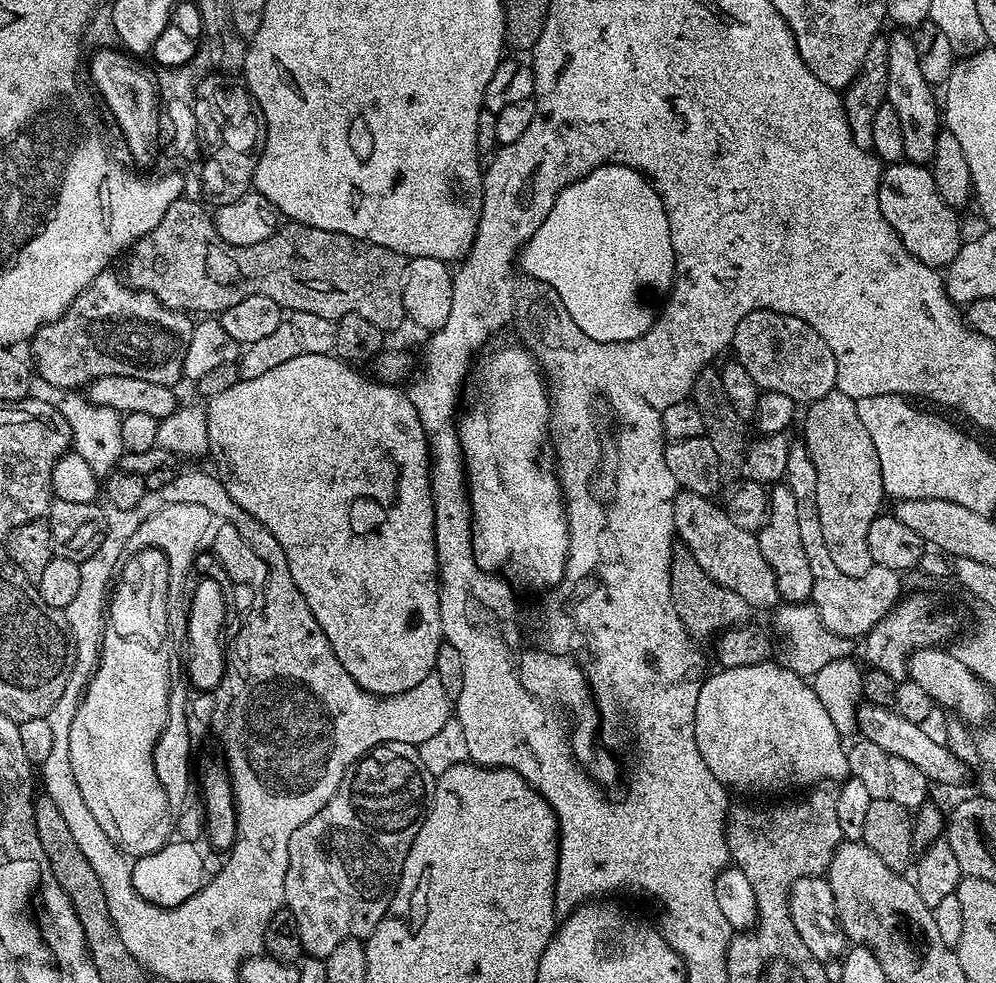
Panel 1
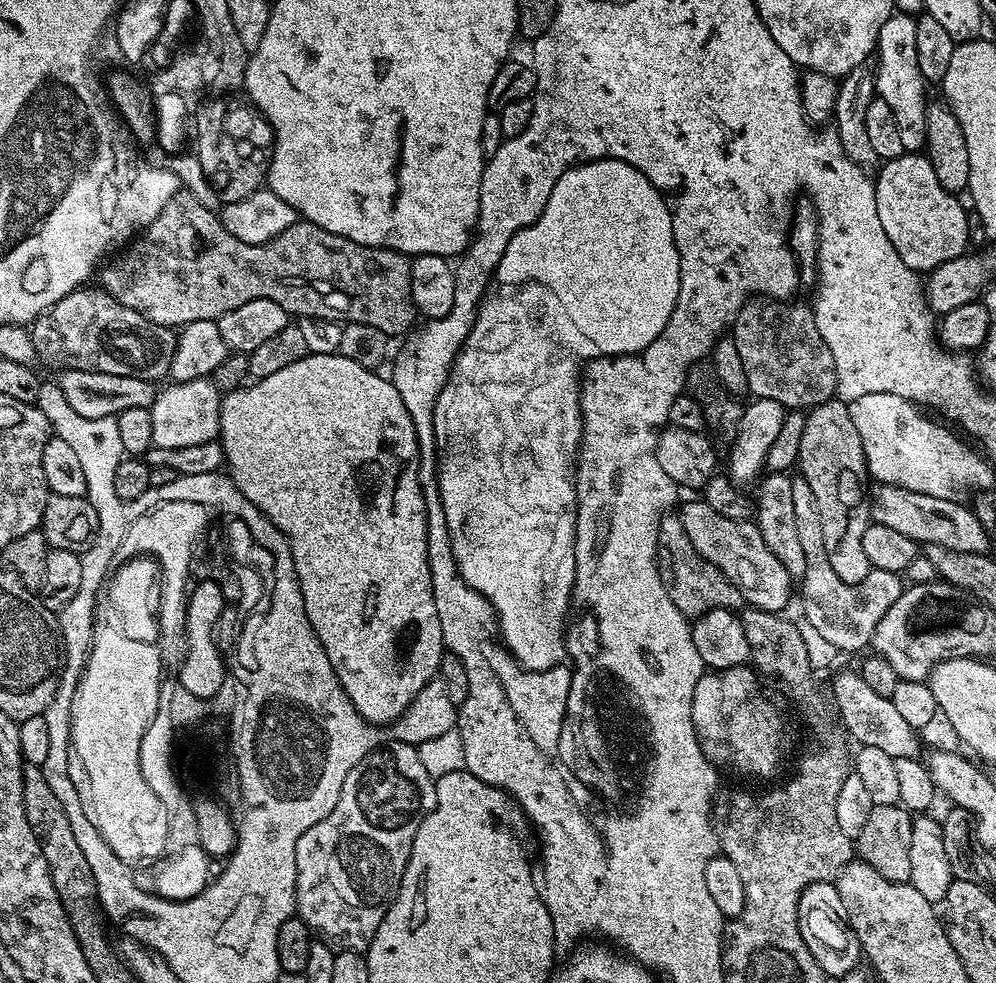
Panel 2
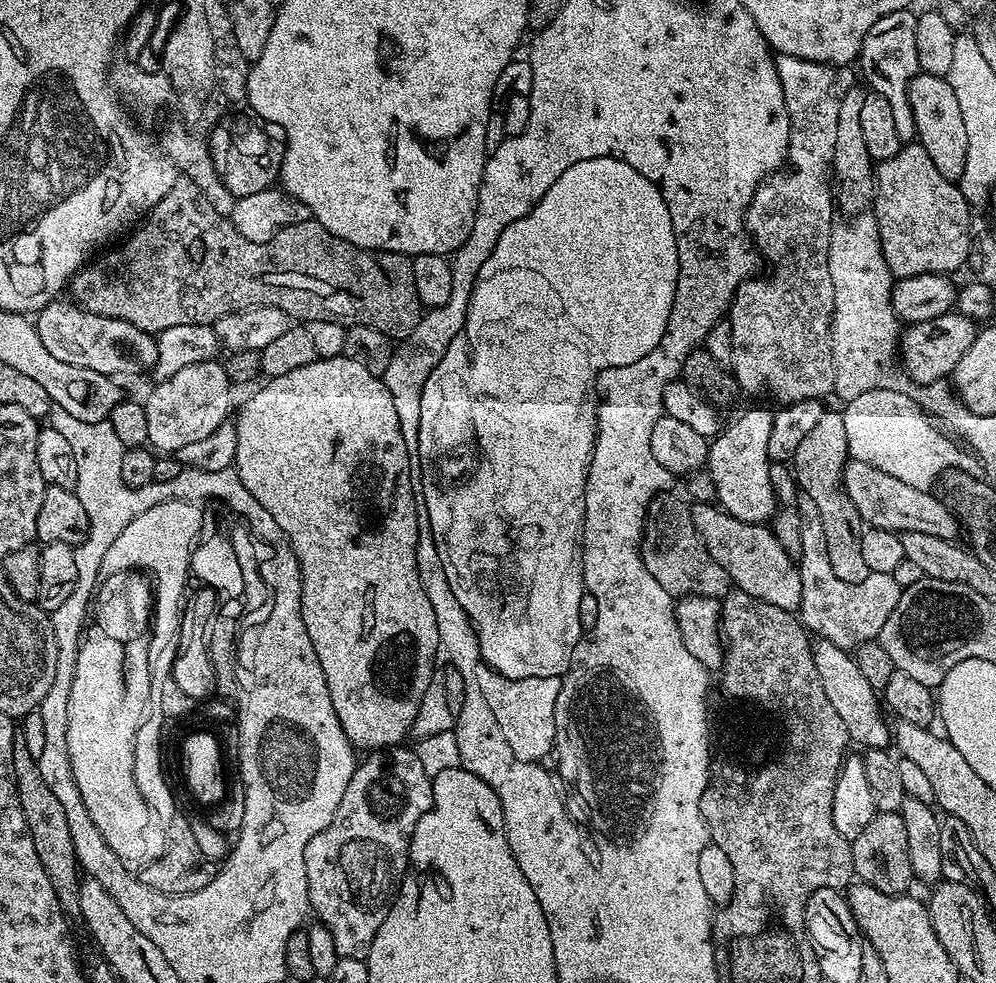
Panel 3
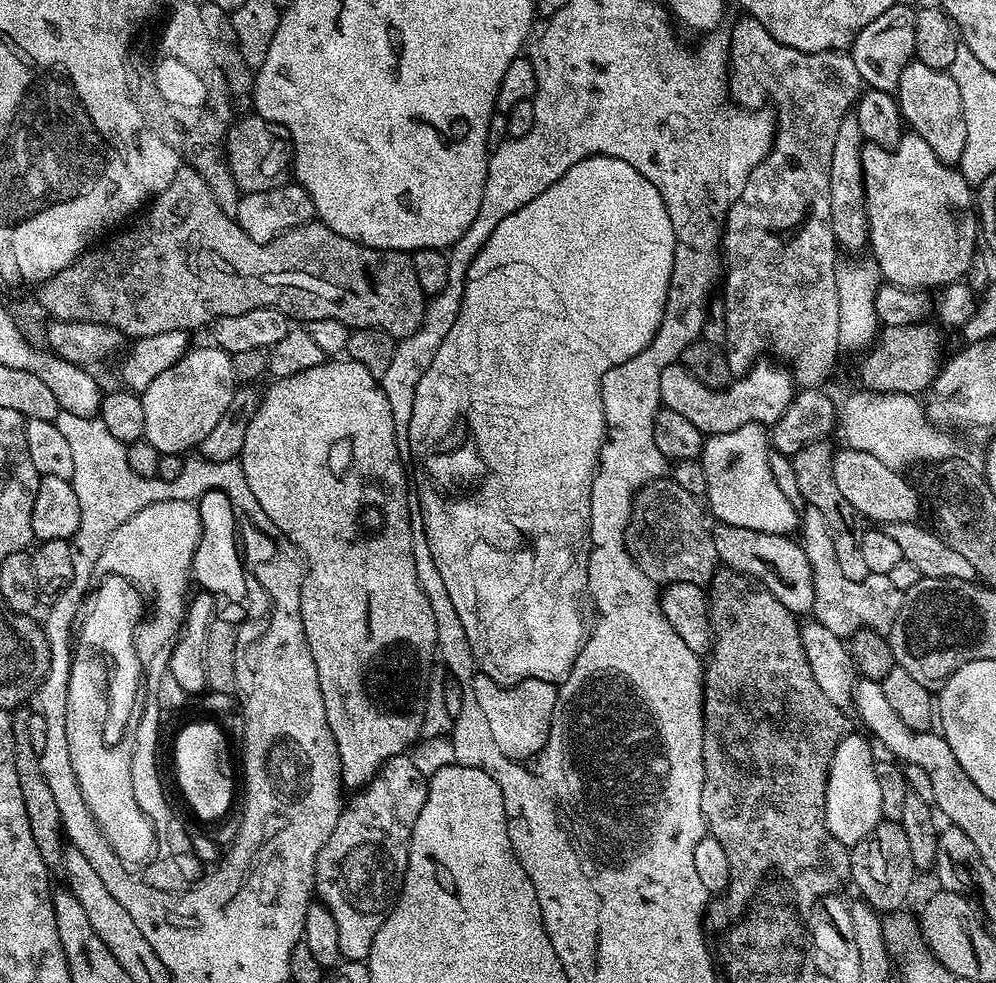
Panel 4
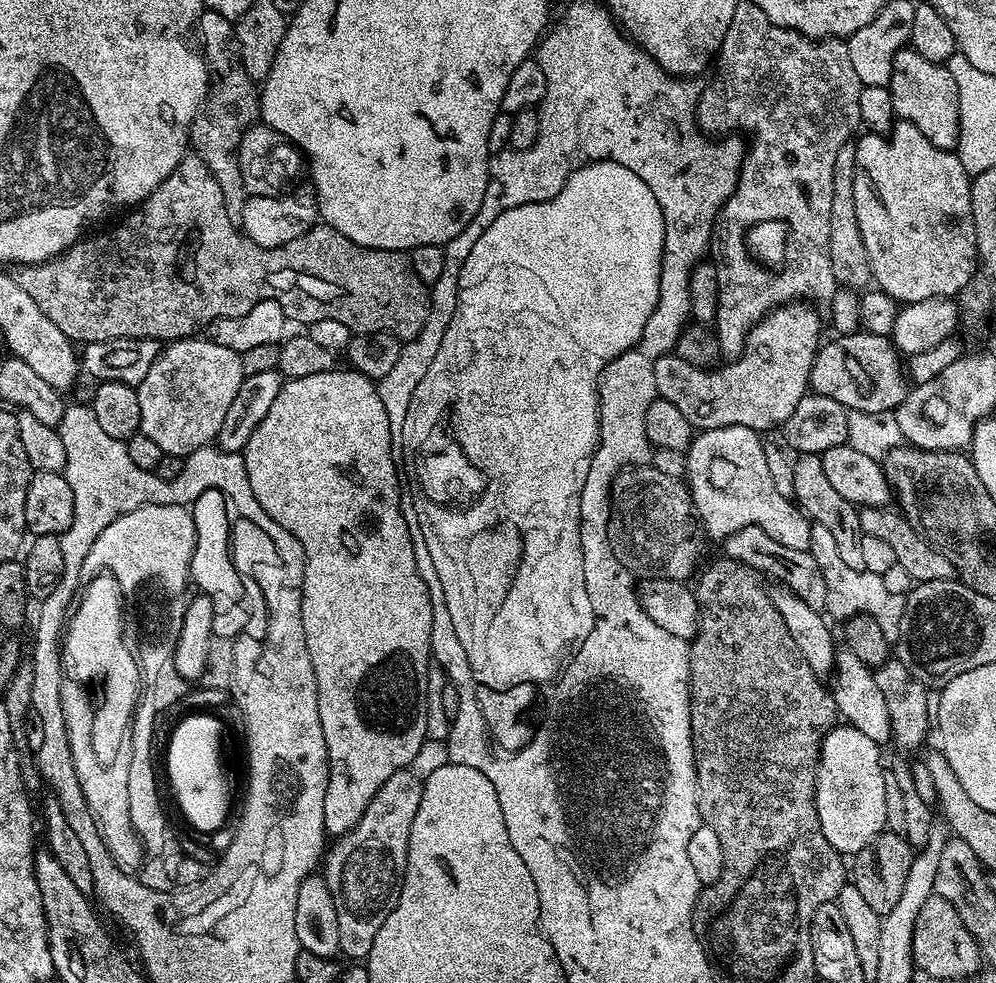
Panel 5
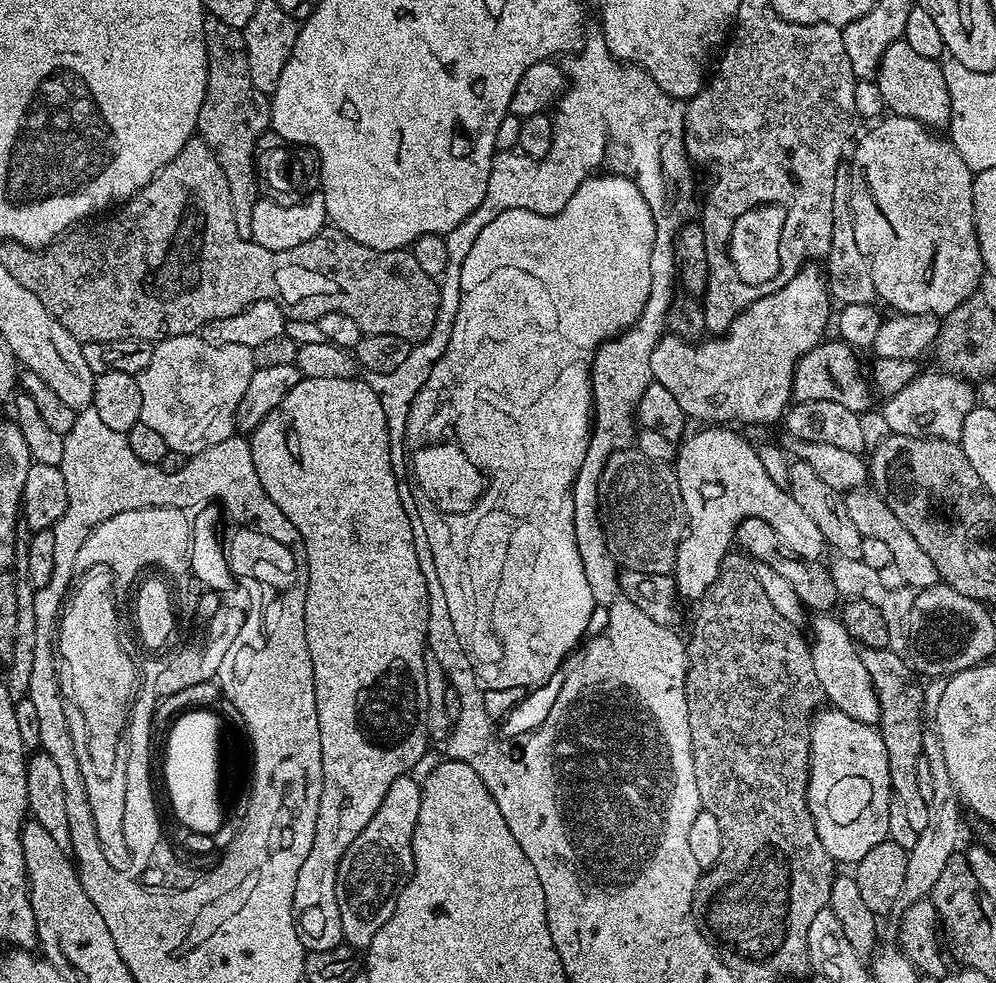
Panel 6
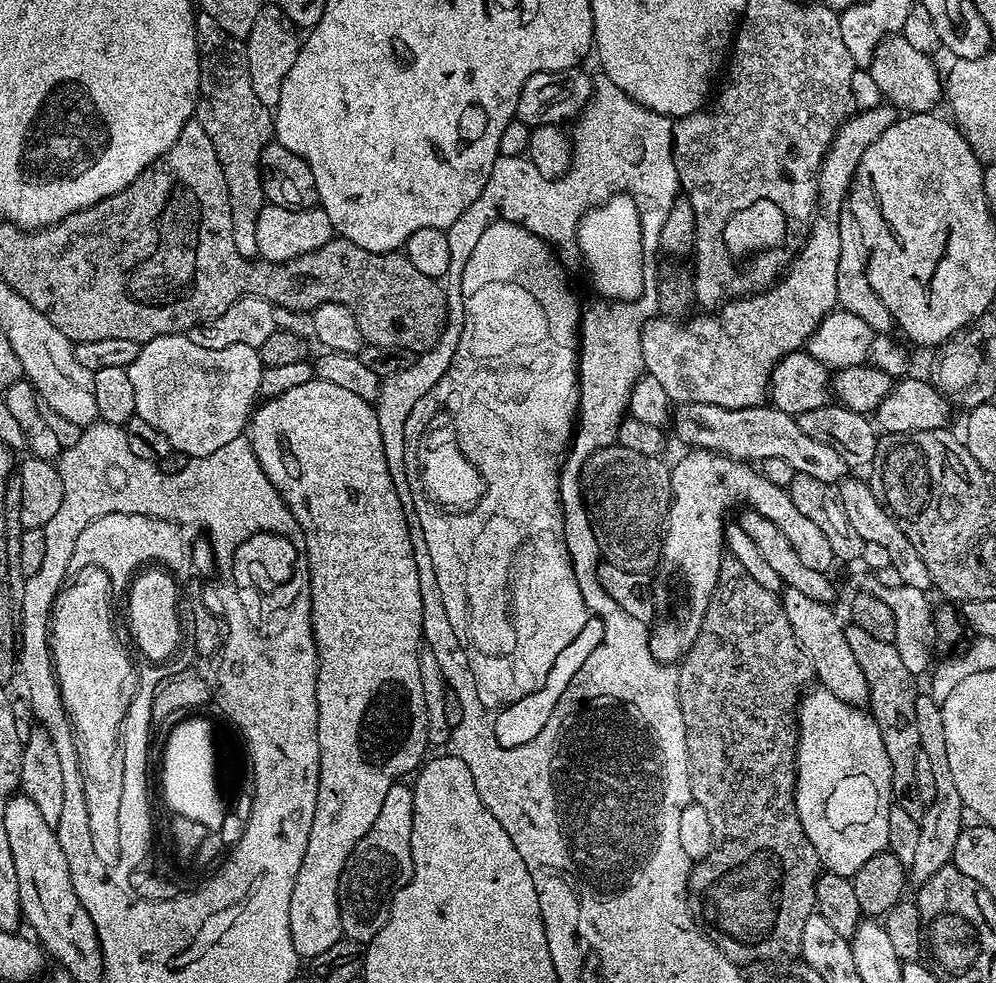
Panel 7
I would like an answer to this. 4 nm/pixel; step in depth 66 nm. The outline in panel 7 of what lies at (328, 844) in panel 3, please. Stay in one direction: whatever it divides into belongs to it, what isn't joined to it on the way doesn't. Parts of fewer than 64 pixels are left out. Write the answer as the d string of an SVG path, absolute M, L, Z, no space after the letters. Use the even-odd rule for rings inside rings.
M404 782L392 784L374 826L370 826L367 834L356 843L340 875L340 930L347 939L367 945L368 941L374 938L374 934L378 934L378 930L386 926L398 885L412 876L410 830L413 822L414 794L411 787L407 783L404 785Z

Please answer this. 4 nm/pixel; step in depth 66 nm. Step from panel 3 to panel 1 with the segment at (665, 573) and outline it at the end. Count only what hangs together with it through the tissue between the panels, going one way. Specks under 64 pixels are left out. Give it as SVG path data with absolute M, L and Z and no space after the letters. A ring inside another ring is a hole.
M683 546L673 547L669 580L674 609L693 638L715 637L727 628L743 625L749 619L747 616L750 615L750 609L743 598L734 594L734 590L726 590L726 586L714 582L714 578L710 578L710 574L698 566L698 562Z

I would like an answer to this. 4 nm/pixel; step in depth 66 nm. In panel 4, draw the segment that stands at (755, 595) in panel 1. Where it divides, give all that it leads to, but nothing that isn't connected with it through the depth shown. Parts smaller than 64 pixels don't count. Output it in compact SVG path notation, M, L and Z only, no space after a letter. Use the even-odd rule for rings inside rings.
M721 527L715 533L714 543L719 563L725 568L731 568L733 572L747 576L759 587L766 589L786 610L793 614L806 614L812 612L814 604L814 592L812 571L810 562L806 558L803 547L796 544L788 536L771 536L762 534L754 528L730 528Z

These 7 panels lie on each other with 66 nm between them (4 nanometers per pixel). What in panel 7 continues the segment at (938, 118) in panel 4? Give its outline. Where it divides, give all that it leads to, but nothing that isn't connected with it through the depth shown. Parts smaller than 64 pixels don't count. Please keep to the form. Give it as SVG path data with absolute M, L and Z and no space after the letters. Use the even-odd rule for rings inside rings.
M902 34L887 36L874 50L870 69L874 82L878 86L881 97L898 107L905 113L930 112L942 100L942 72L936 69L937 61L933 57L922 54L922 50L914 50L910 42Z

